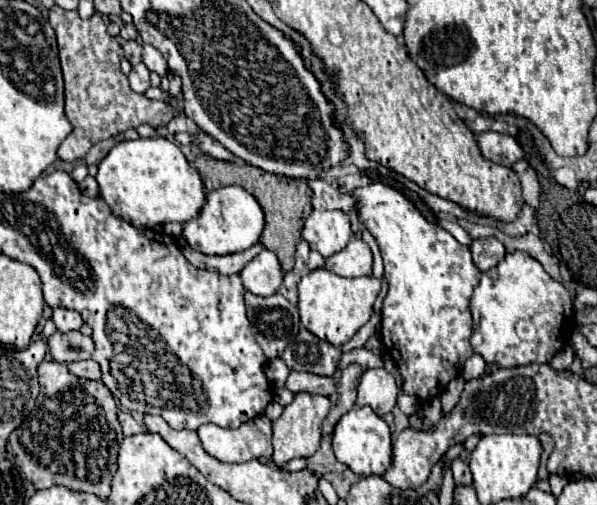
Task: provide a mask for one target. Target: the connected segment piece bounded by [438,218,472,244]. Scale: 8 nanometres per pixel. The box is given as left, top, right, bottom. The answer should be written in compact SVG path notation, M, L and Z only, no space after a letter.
M438 218L438 224L442 226L442 228L446 228L460 244L470 244L472 242L472 238L466 234L466 230L464 228L460 228L456 222L452 222L452 220L444 220L444 218Z

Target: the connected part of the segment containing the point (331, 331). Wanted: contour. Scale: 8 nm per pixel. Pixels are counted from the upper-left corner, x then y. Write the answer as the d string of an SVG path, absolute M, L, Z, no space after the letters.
M326 268L310 270L298 282L298 308L300 320L306 330L310 330L320 340L332 346L346 344L374 314L374 302L380 294L380 280L374 276L366 278L342 278Z

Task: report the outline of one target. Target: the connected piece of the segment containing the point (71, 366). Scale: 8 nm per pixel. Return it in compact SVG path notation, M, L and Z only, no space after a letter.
M80 360L80 362L68 362L66 364L68 372L72 372L78 378L88 378L88 380L98 380L100 374L100 366L94 360Z

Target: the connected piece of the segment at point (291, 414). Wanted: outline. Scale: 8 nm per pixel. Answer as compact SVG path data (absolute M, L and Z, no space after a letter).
M296 394L294 402L288 404L282 416L274 422L274 436L272 436L272 462L282 468L292 458L310 458L320 448L322 438L322 422L330 410L330 400L316 396L316 394Z

